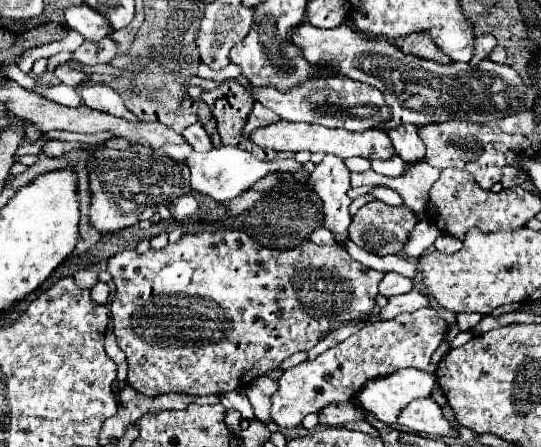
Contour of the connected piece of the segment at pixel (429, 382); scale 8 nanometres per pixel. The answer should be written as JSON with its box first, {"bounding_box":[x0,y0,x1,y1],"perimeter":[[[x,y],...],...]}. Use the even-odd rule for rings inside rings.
{"bounding_box":[355,368,435,424],"perimeter":[[[403,368],[391,376],[367,382],[355,400],[385,424],[395,424],[399,408],[415,398],[427,398],[435,386],[435,376],[427,370]]]}

